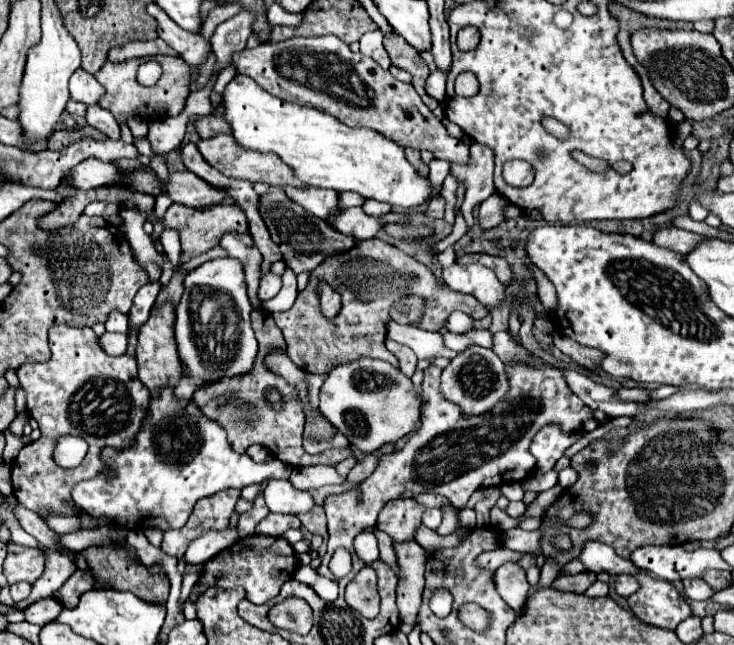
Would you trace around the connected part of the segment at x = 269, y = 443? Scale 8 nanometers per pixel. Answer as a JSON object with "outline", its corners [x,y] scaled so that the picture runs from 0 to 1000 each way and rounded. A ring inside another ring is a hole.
{"outline":[[[356,479],[345,482],[345,513],[353,532],[350,560],[345,572],[334,578],[334,584],[304,584],[301,591],[290,591],[290,597],[274,597],[266,603],[260,622],[274,631],[274,640],[287,653],[296,653],[309,668],[309,684],[323,702],[334,702],[339,690],[358,690],[372,709],[380,715],[399,721],[399,724],[418,724],[418,721],[451,721],[456,724],[462,715],[478,705],[478,696],[448,696],[437,705],[421,705],[410,690],[410,671],[416,659],[413,628],[405,619],[405,606],[399,597],[388,594],[383,584],[372,581],[358,569],[358,553],[369,538],[383,538],[390,543],[383,512],[376,505],[369,485]],[[375,603],[383,612],[375,612]]]}

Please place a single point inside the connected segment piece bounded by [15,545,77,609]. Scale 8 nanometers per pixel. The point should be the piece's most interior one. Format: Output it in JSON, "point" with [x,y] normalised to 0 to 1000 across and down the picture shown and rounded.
{"point":[79,882]}

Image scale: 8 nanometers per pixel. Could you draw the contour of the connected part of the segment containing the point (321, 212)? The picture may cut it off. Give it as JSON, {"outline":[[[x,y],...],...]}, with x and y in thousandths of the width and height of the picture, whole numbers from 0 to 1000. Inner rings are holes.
{"outline":[[[388,287],[388,299],[402,315],[413,318],[424,333],[437,336],[437,340],[446,340],[448,327],[459,324],[459,299],[454,299],[454,293]]]}

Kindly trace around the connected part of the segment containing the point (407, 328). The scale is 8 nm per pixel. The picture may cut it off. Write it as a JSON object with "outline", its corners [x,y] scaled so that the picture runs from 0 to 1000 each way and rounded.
{"outline":[[[538,498],[527,507],[527,522],[544,529],[563,541],[568,557],[595,557],[595,553],[620,553],[623,544],[614,544],[604,532],[604,519],[598,513],[579,513],[563,504],[544,504]]]}

